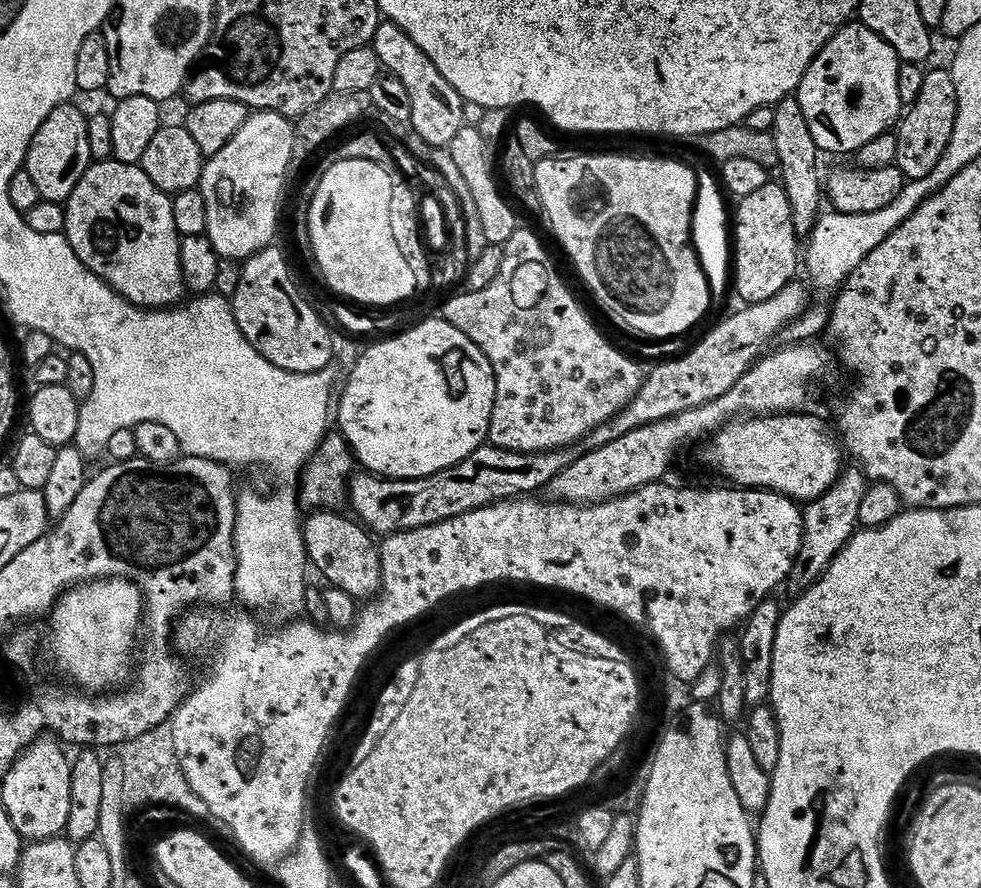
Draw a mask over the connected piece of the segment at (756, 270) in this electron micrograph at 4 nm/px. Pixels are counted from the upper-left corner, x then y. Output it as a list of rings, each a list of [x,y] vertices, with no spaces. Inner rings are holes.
[[[765,186],[760,189],[760,191],[755,192],[752,196],[743,197],[739,201],[740,209],[734,212],[734,292],[737,292],[745,301],[745,305],[754,304],[764,304],[770,299],[775,298],[779,292],[783,291],[786,285],[797,279],[798,274],[796,274],[796,267],[801,267],[802,264],[802,244],[799,239],[797,239],[795,232],[795,222],[792,217],[792,206],[791,202],[788,201],[788,196],[784,191],[783,187],[776,186]]]

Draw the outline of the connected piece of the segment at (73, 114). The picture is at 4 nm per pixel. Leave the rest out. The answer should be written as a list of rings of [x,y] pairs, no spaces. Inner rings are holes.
[[[69,102],[56,108],[50,118],[38,130],[34,142],[28,151],[26,171],[34,178],[34,186],[38,186],[41,201],[63,205],[74,194],[78,182],[86,174],[89,164],[93,163],[88,137],[88,116]]]

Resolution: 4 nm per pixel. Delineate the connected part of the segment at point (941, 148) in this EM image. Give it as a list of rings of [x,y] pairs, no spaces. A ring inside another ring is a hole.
[[[929,71],[924,78],[922,94],[915,104],[911,105],[909,112],[912,113],[903,117],[898,128],[899,148],[896,159],[899,171],[909,181],[919,182],[926,179],[936,169],[938,162],[942,162],[942,158],[948,152],[948,143],[952,140],[957,111],[958,97],[951,71]]]

